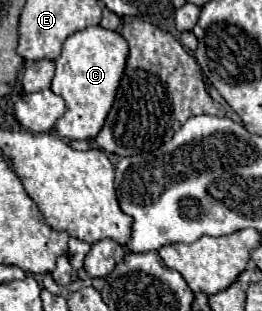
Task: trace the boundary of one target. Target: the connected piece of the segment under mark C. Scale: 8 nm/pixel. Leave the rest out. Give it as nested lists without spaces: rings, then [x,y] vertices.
[[[86,27],[64,41],[62,55],[56,59],[56,75],[52,79],[52,91],[66,101],[66,113],[56,121],[54,129],[60,137],[94,139],[104,125],[104,119],[112,107],[124,65],[128,55],[128,43],[116,31],[102,27]]]

